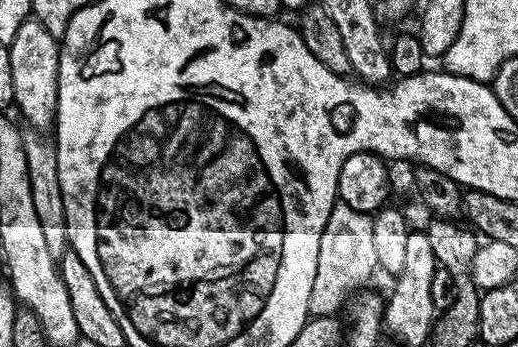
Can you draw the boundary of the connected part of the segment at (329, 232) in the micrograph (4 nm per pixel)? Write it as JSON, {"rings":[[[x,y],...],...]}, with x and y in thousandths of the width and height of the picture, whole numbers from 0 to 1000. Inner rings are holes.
{"rings":[[[649,585],[633,620],[633,643],[625,643],[625,666],[618,677],[618,735],[610,735],[610,804],[602,804],[602,850],[595,850],[598,914],[641,914],[678,865],[685,839],[720,787],[726,787],[726,720],[718,703],[720,622],[710,611],[697,614],[676,591]]]}

